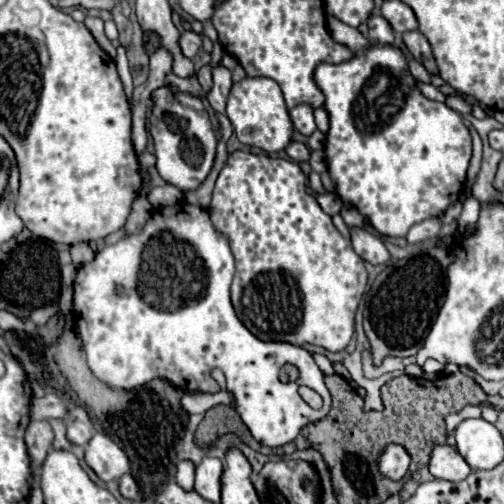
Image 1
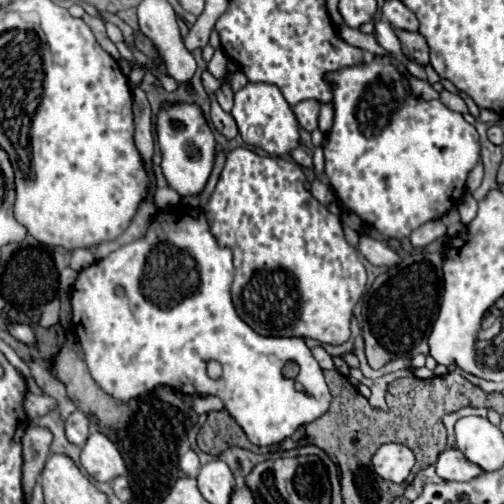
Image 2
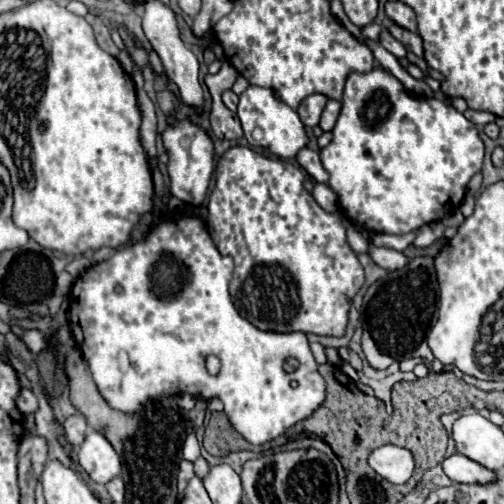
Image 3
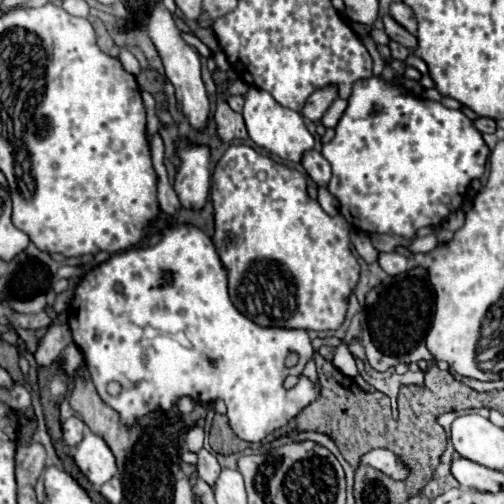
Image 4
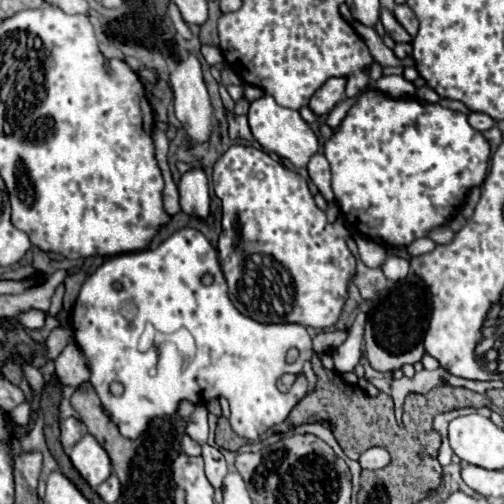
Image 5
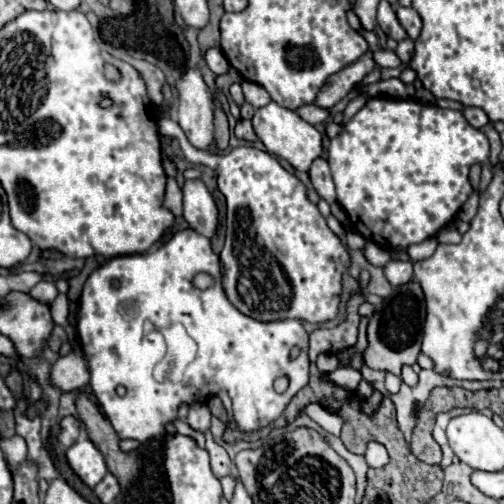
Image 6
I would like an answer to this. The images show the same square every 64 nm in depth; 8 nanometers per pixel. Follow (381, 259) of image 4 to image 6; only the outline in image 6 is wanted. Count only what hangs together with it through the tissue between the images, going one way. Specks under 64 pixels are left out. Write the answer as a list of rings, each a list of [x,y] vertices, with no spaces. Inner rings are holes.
[[[390,260],[384,266],[384,276],[388,278],[388,282],[392,286],[400,286],[410,282],[412,278],[412,262],[404,262],[404,260]]]

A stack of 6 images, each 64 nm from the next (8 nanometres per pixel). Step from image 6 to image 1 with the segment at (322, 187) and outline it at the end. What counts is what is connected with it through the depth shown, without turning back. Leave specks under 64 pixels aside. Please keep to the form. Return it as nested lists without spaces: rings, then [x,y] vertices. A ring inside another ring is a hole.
[[[290,142],[286,146],[286,154],[294,160],[294,162],[306,162],[310,158],[310,150],[302,144],[302,142]]]

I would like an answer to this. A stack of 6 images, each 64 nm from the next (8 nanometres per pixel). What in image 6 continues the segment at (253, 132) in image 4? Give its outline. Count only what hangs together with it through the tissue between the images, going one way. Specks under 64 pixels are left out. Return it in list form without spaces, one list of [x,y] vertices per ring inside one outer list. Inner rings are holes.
[[[276,102],[256,108],[254,116],[252,116],[252,126],[254,126],[256,136],[266,146],[266,150],[270,154],[276,154],[276,156],[288,160],[296,170],[306,172],[310,168],[310,164],[322,154],[322,134],[312,124],[304,122],[294,110],[282,108]]]

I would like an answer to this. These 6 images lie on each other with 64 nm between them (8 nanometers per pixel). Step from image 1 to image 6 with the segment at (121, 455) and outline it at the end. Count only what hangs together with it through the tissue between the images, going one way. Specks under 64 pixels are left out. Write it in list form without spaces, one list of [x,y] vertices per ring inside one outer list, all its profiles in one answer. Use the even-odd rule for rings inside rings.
[[[82,438],[76,444],[70,446],[70,450],[66,452],[66,458],[72,466],[72,470],[82,478],[84,484],[88,484],[90,488],[94,488],[106,474],[106,462],[104,456],[100,454],[100,450],[92,444],[90,438]]]

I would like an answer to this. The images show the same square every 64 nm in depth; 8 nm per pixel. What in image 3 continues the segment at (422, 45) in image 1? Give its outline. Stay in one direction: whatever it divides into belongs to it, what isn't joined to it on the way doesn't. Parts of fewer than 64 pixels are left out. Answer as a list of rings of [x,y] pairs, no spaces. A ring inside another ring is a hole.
[[[394,22],[388,26],[388,30],[390,30],[390,34],[392,34],[396,40],[400,40],[400,42],[406,46],[406,50],[408,50],[408,52],[414,52],[414,56],[418,56],[418,58],[424,58],[422,38],[420,38],[418,34],[414,34],[414,32],[408,32],[408,30],[400,28],[400,26],[396,26]]]

